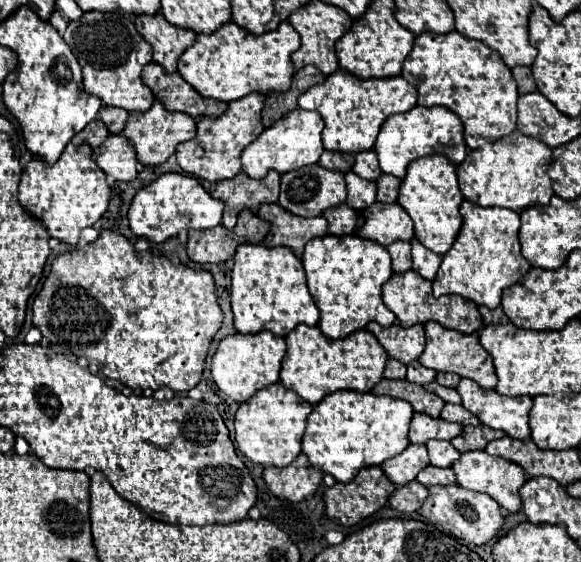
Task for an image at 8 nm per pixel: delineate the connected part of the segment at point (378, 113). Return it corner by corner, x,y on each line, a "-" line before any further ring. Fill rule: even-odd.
337,69
333,75
315,87
309,87
299,95
299,107
317,111
323,121
323,145
329,151
347,151
357,153
363,149
371,149
381,123
395,113
405,113
417,105
417,91
401,77
371,77
359,79
345,69

